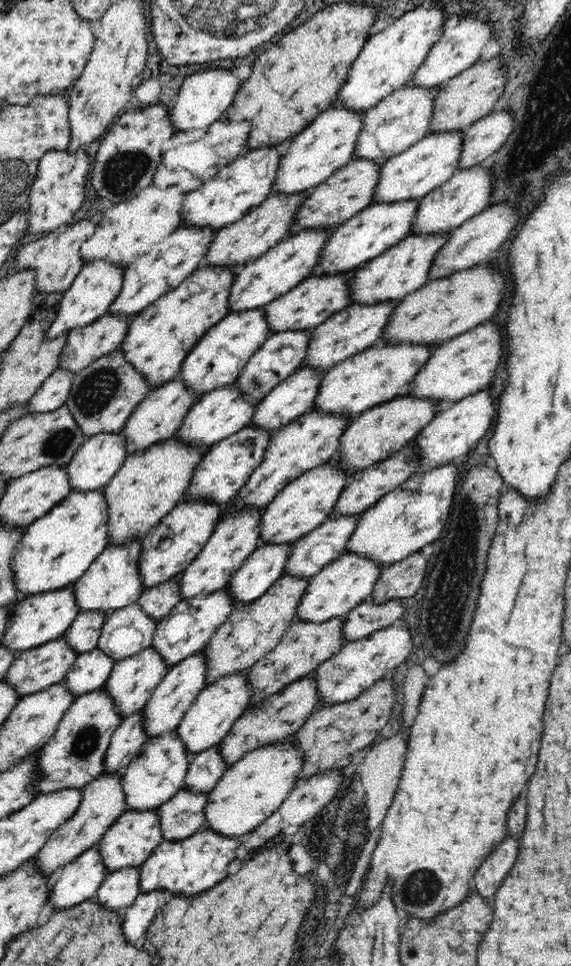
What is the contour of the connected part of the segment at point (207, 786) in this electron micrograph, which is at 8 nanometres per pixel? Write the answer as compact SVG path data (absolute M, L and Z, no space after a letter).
M219 744L205 748L202 752L197 752L192 756L183 786L190 787L194 791L208 793L218 784L228 767Z

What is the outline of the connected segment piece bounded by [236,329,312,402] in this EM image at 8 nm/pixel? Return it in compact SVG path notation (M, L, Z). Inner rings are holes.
M311 329L285 330L271 333L268 340L260 346L248 361L248 365L236 380L237 386L251 398L255 398L257 402L261 401L282 380L286 380L288 376L291 376L303 366L310 336L312 336Z

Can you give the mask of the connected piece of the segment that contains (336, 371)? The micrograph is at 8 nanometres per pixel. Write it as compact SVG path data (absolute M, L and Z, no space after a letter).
M378 341L376 345L349 356L332 369L328 369L314 409L355 416L398 397L402 388L413 382L420 369L428 363L436 346L432 343Z

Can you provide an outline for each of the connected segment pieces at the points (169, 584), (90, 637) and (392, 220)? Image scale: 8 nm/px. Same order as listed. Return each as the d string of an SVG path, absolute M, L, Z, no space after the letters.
M176 576L146 588L138 599L138 604L150 617L160 620L181 600L180 576Z
M82 609L63 635L78 654L99 646L100 634L110 611Z
M406 199L394 202L372 202L364 210L335 227L332 236L318 260L312 274L334 274L358 269L370 259L380 256L388 247L394 246L410 235L416 214L420 210L420 199Z

